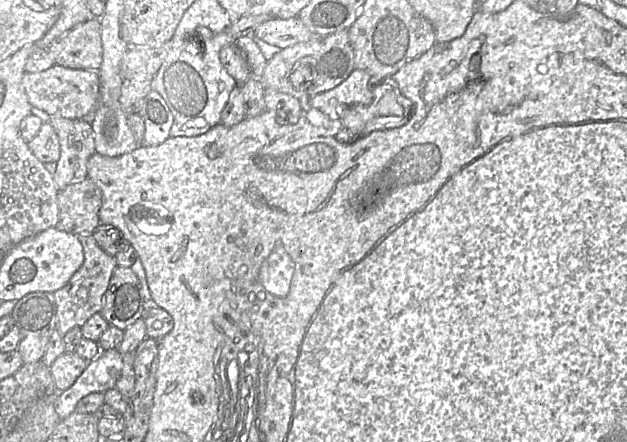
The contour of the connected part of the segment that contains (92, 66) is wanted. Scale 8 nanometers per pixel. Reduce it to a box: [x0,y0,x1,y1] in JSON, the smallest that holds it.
[48,17,103,72]

